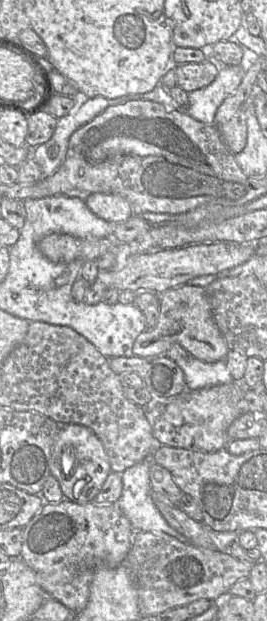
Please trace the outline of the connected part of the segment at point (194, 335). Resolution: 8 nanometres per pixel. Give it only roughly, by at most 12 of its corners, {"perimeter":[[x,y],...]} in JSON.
{"perimeter":[[205,288],[162,293],[157,324],[133,355],[153,360],[175,343],[212,363],[229,349]]}

